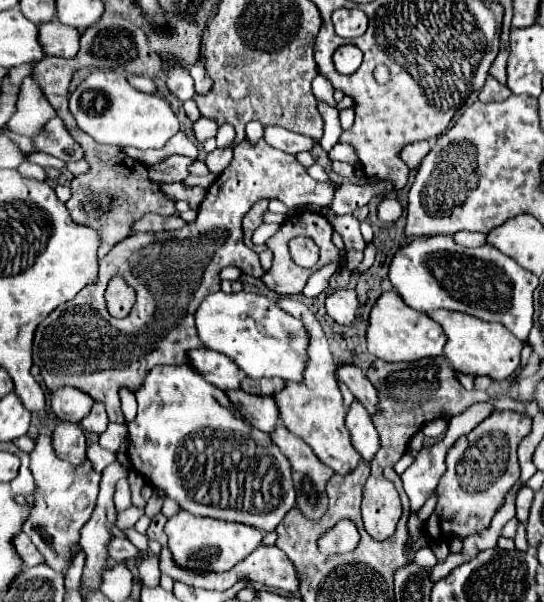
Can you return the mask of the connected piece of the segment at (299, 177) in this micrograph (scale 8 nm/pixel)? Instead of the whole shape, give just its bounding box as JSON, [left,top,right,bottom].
[32,139,334,423]

